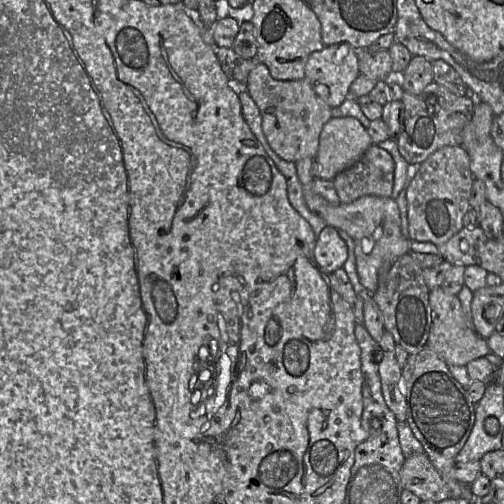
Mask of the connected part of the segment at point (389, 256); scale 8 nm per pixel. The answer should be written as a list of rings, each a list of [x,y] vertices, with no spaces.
[[[307,157],[295,162],[305,203],[309,210],[320,216],[328,226],[341,229],[352,238],[355,246],[357,274],[361,284],[373,294],[378,287],[380,267],[385,262],[391,262],[393,265],[399,257],[409,254],[410,241],[413,241],[402,235],[400,212],[396,200],[391,197],[367,195],[349,204],[333,205],[314,191],[314,178],[311,175],[314,160]]]

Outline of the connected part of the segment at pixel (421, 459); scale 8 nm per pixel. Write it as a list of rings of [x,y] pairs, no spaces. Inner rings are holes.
[[[421,453],[405,458],[400,471],[402,486],[418,496],[421,501],[440,502],[449,498],[449,487],[433,466],[427,454]]]

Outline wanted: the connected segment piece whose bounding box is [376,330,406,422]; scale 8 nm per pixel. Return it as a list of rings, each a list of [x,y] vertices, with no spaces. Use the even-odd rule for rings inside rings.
[[[384,331],[382,338],[378,341],[377,354],[379,376],[383,398],[394,413],[398,422],[406,421],[406,400],[402,384],[402,368],[398,365],[395,357],[395,346],[393,336]]]

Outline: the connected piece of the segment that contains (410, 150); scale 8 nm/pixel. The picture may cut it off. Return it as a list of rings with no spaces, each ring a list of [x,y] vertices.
[[[432,82],[420,94],[404,91],[403,120],[395,140],[401,156],[409,164],[421,164],[435,151],[445,146],[461,146],[463,129],[471,121],[474,103],[472,99],[458,96],[442,85]]]

